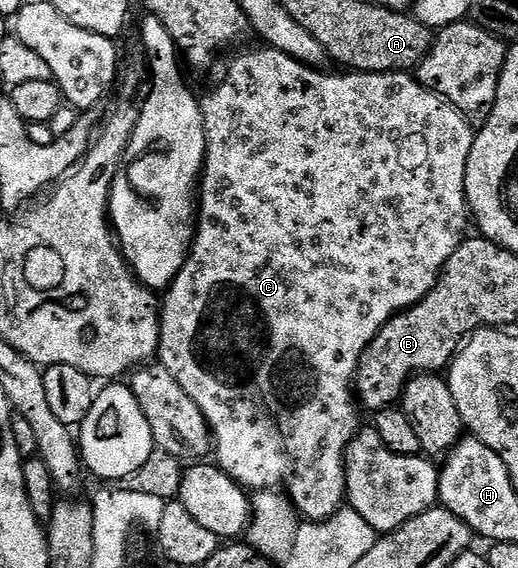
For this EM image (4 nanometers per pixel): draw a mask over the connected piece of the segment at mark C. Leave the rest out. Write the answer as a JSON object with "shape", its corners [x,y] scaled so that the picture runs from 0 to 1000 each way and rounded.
{"shape":[[[504,83],[485,93],[467,93],[444,107],[436,121],[436,137],[407,160],[396,173],[388,173],[390,208],[394,210],[394,231],[398,232],[398,287],[386,313],[386,366],[378,375],[378,415],[375,430],[361,452],[355,470],[340,484],[340,491],[319,511],[309,530],[309,556],[313,560],[313,602],[305,606],[303,634],[324,655],[355,681],[378,717],[394,731],[394,738],[405,746],[405,768],[409,771],[409,805],[423,826],[432,827],[450,847],[483,864],[535,863],[542,857],[552,873],[568,886],[568,894],[583,905],[593,917],[631,917],[641,905],[662,894],[668,882],[668,789],[680,780],[695,754],[691,727],[695,720],[687,706],[683,687],[683,662],[695,639],[695,625],[726,597],[726,590],[766,551],[778,551],[788,540],[811,533],[846,496],[846,486],[853,482],[857,463],[873,456],[880,435],[888,435],[900,410],[900,382],[903,389],[903,363],[900,359],[900,296],[903,294],[903,273],[911,273],[911,252],[915,250],[917,222],[902,213],[898,202],[873,181],[865,181],[847,164],[836,164],[807,144],[805,134],[790,127],[780,129],[685,129],[681,125],[653,125],[660,129],[622,129],[620,120],[589,114],[556,97],[548,97],[537,86]]]}

